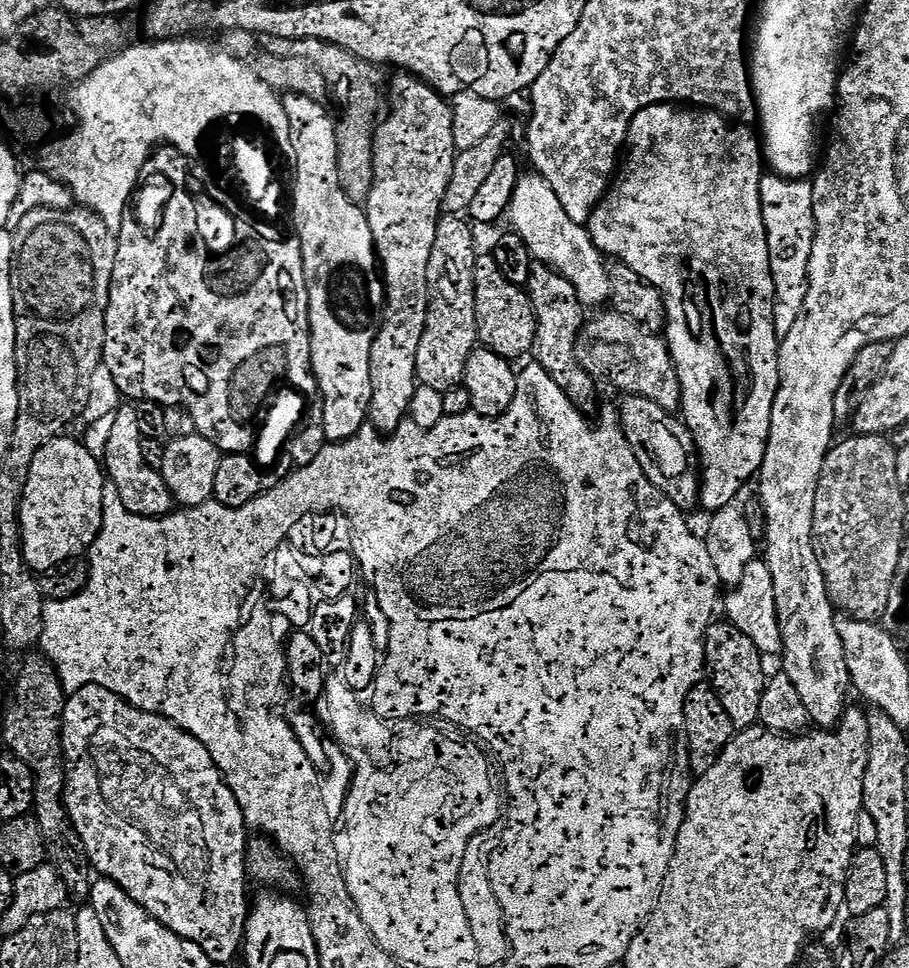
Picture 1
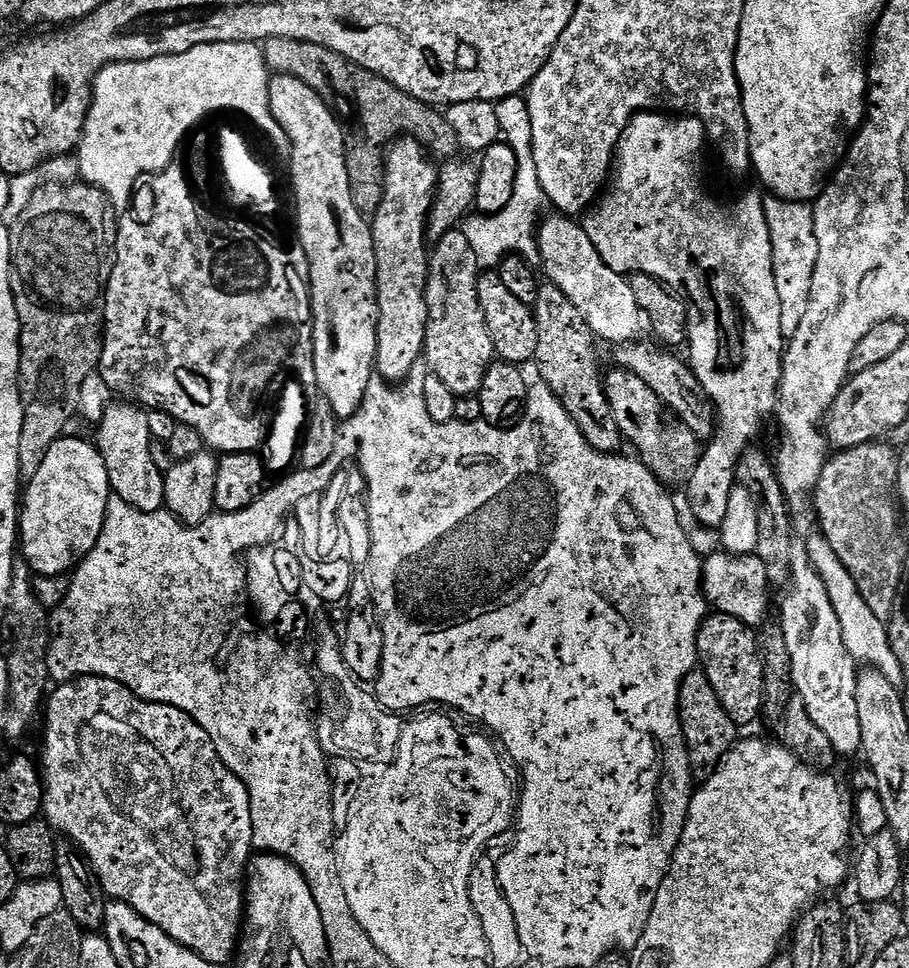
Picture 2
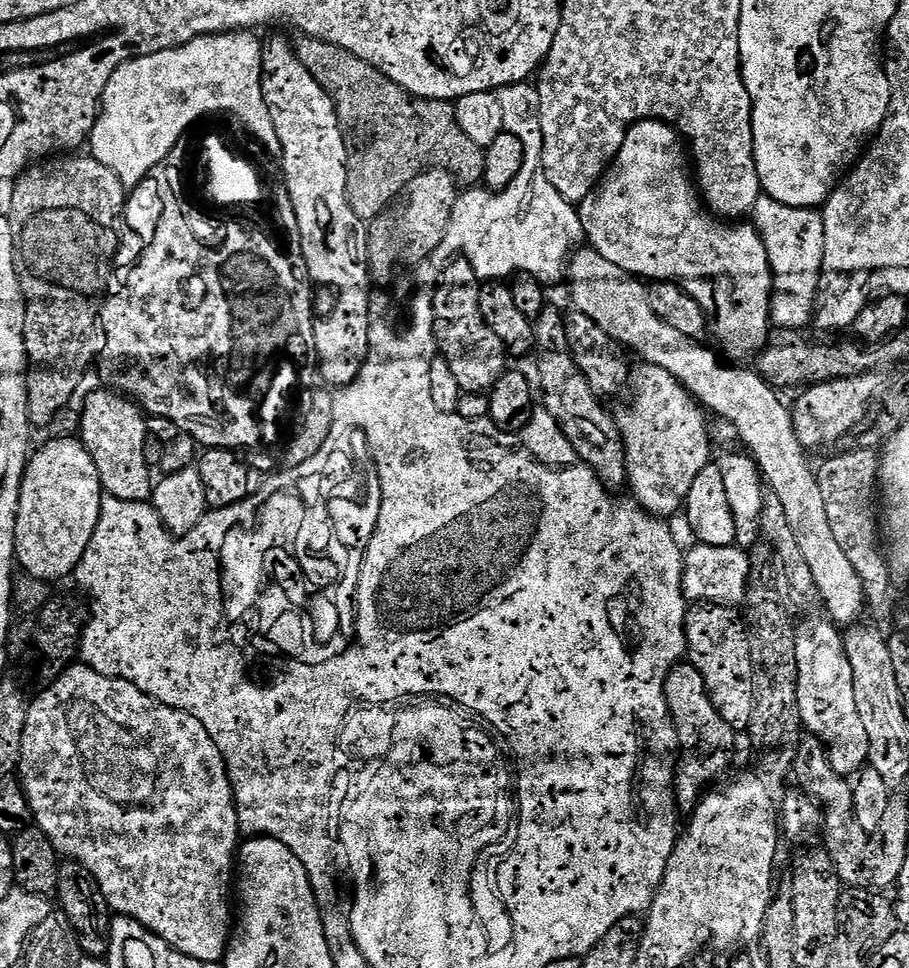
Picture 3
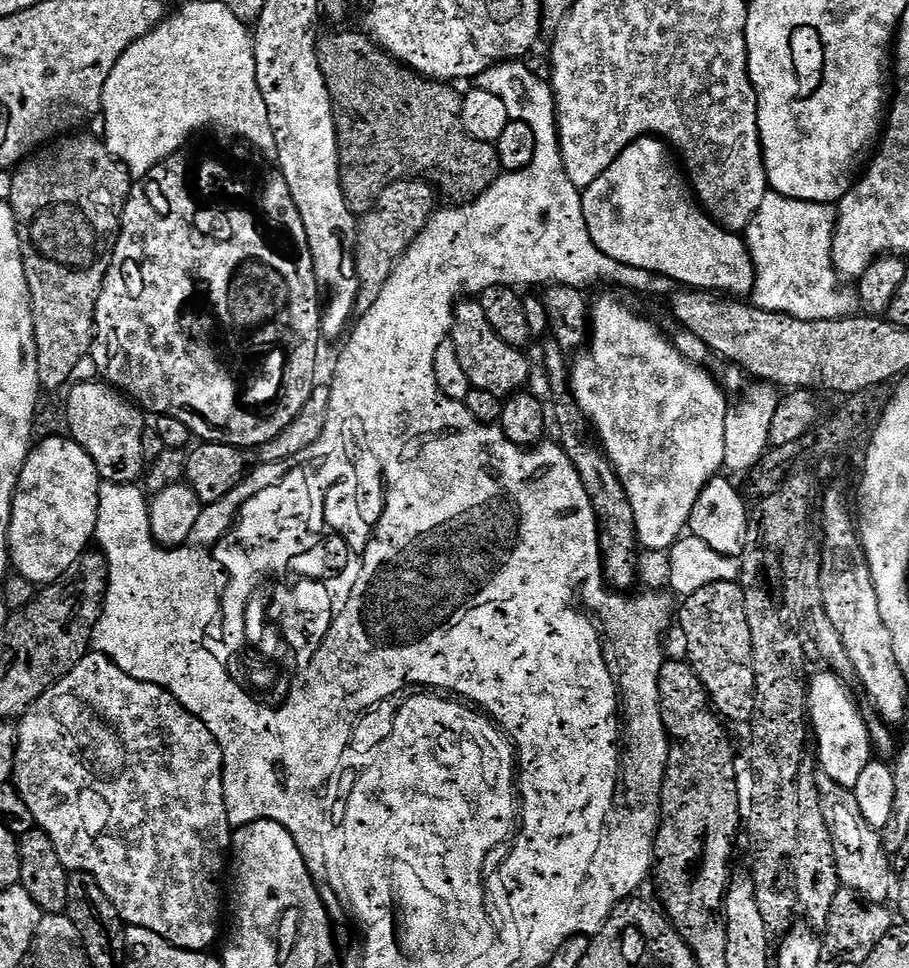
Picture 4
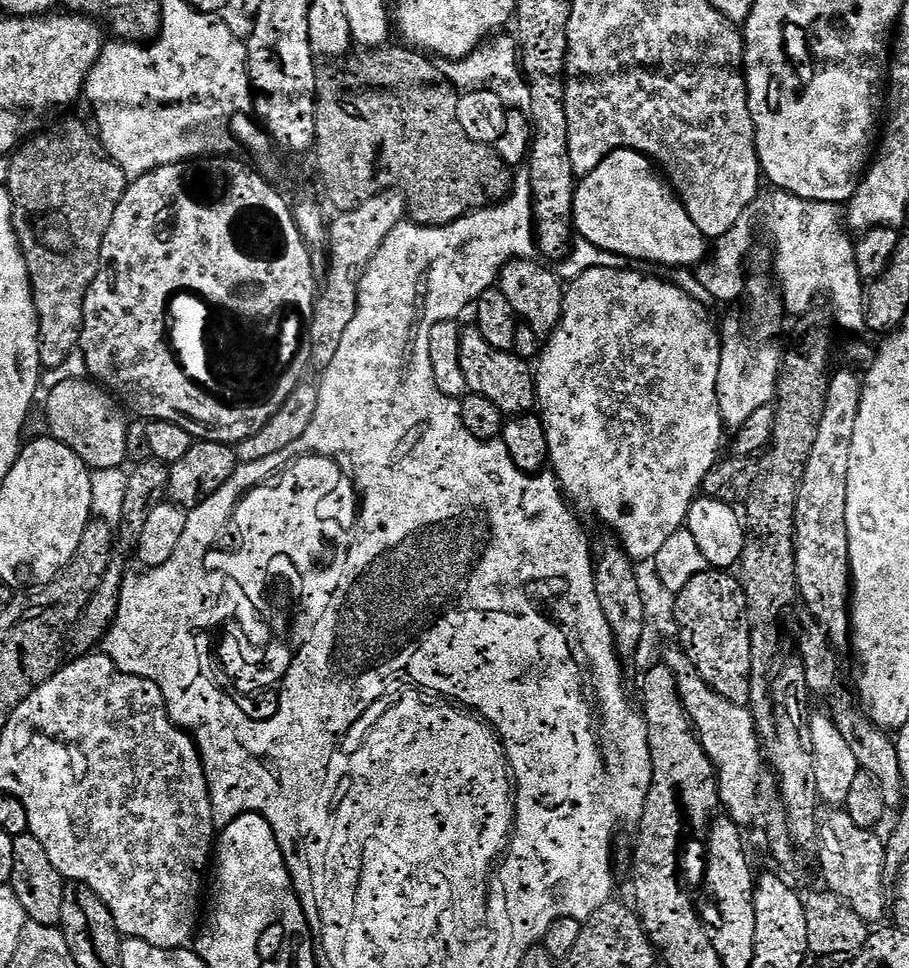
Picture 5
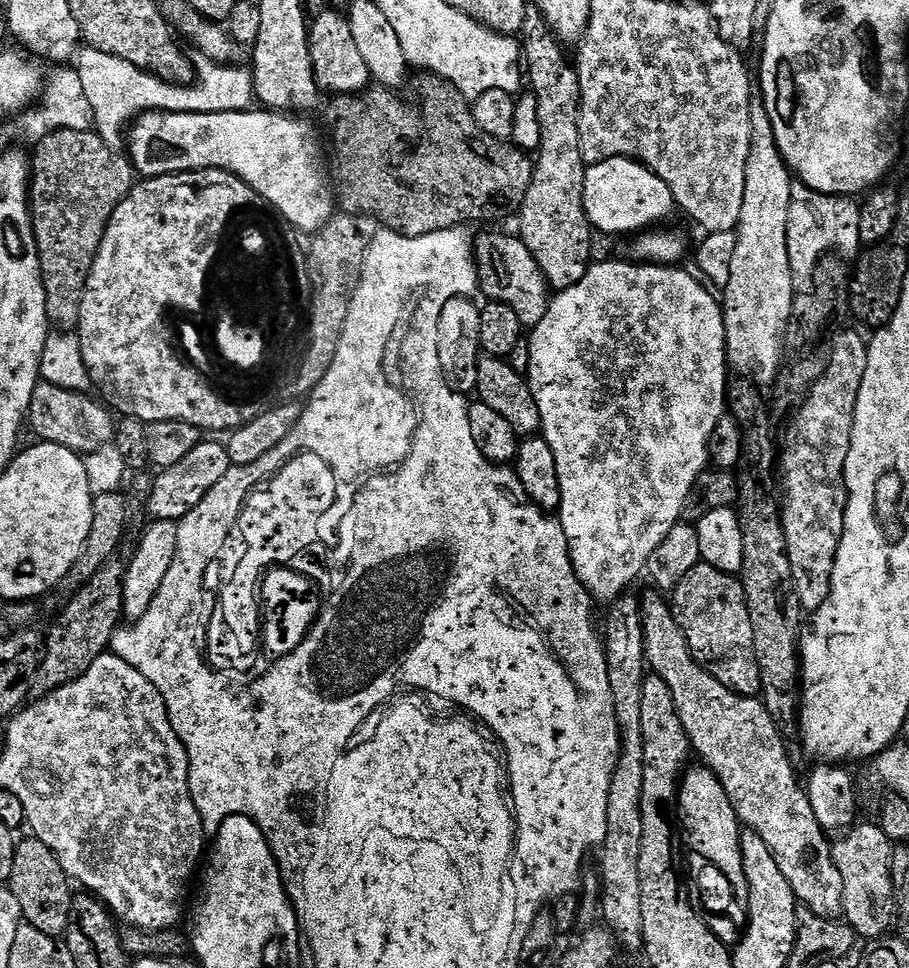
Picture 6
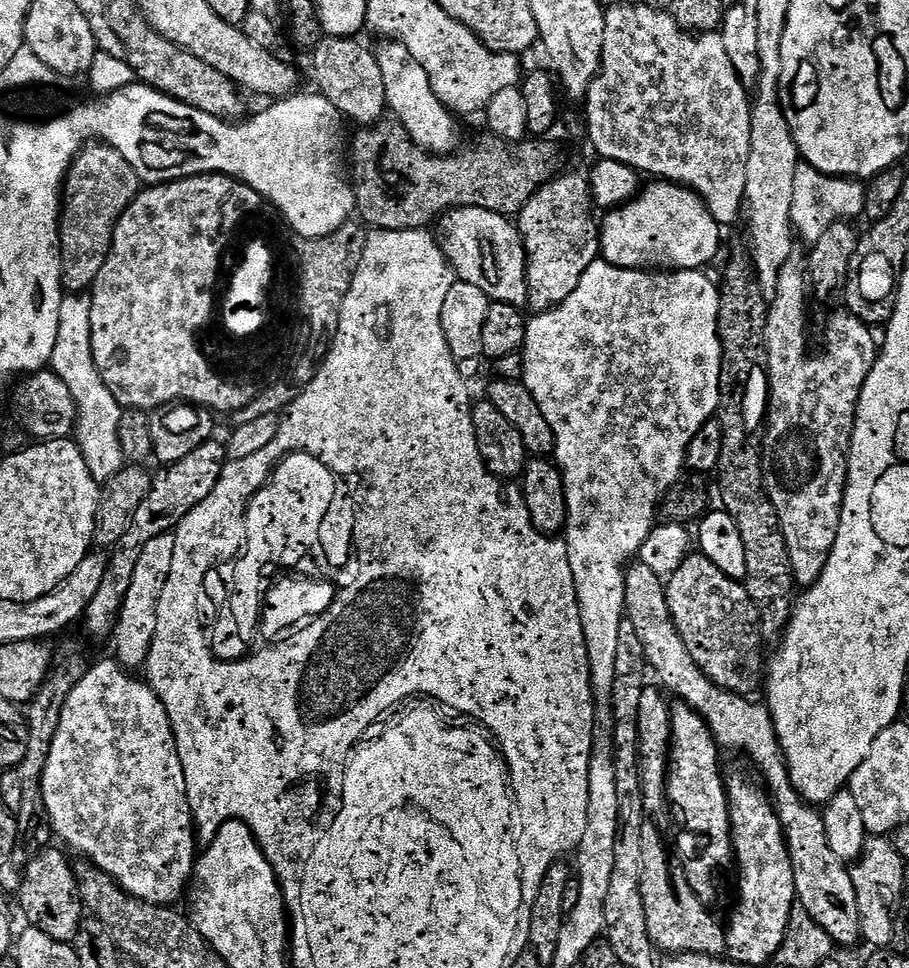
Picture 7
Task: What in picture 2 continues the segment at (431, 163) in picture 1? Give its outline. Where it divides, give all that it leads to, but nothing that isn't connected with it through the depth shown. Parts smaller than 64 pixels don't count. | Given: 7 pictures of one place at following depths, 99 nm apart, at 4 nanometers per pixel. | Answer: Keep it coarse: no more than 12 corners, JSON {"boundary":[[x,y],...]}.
{"boundary":[[414,138],[384,164],[370,220],[376,364],[400,382],[424,351],[428,214],[438,168]]}

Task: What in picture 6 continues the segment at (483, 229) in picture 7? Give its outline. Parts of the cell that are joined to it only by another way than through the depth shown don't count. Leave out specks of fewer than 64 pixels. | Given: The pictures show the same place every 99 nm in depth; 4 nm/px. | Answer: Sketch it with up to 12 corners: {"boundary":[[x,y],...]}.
{"boundary":[[515,235],[474,240],[476,278],[531,330],[548,309],[540,264]]}

